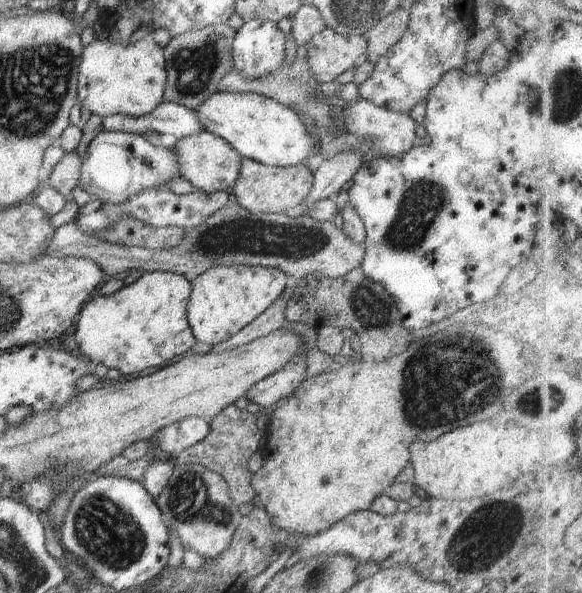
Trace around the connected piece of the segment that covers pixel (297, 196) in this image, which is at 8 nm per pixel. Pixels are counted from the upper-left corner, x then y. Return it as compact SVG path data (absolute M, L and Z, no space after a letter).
M243 158L239 177L232 187L233 199L253 213L283 214L304 202L310 194L313 183L314 173L309 170L306 163L282 168L263 165L251 158Z

